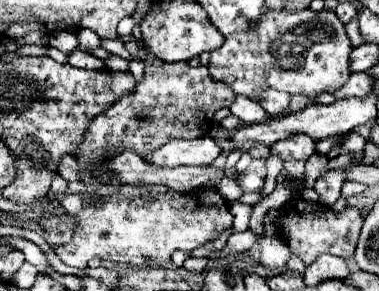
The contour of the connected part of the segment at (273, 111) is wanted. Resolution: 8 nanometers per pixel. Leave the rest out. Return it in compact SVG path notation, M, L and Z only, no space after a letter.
M266 89L262 93L260 105L262 105L262 109L266 111L268 117L276 117L276 115L288 111L290 95L288 93L282 93L282 91L276 91L276 89Z

